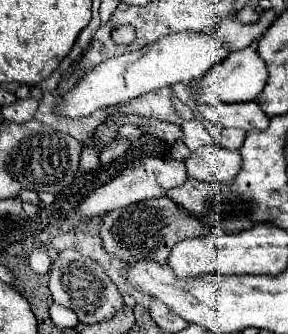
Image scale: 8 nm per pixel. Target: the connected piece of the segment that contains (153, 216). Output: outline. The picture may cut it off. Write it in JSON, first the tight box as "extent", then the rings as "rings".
{"extent":[101,196,209,262],"rings":[[[167,196],[153,198],[153,200],[143,200],[133,206],[113,210],[103,216],[103,226],[101,226],[101,240],[103,248],[121,258],[123,262],[133,262],[141,258],[153,258],[157,262],[167,262],[167,256],[171,248],[185,238],[193,236],[205,236],[209,234],[209,228],[203,226],[197,218],[185,214],[175,202],[171,202]]]}

